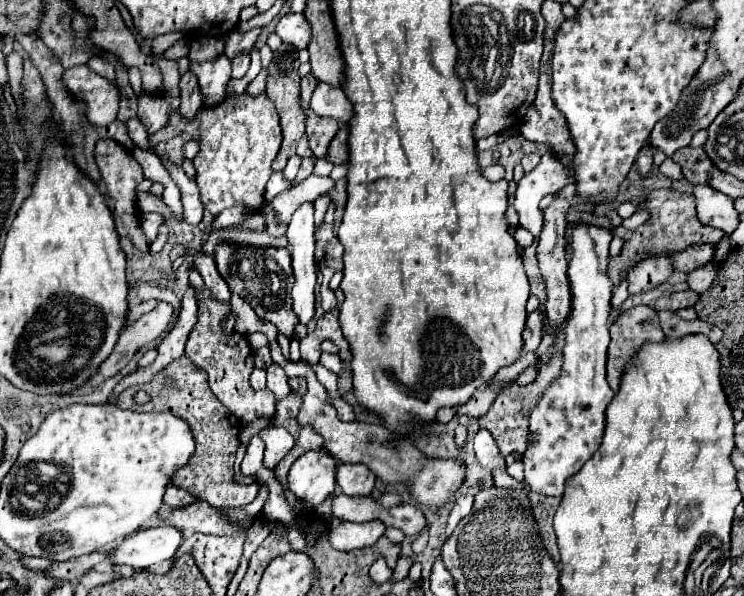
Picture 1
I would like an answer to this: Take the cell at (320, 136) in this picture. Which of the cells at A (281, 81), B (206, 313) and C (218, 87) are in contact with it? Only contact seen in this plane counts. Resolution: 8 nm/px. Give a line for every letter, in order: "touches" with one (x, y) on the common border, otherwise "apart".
A: touches (305, 118)
B: apart
C: apart

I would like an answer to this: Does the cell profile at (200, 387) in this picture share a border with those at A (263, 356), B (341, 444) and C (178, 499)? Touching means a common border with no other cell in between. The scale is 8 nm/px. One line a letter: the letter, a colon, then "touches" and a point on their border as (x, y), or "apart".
A: apart
B: apart
C: touches (185, 490)

